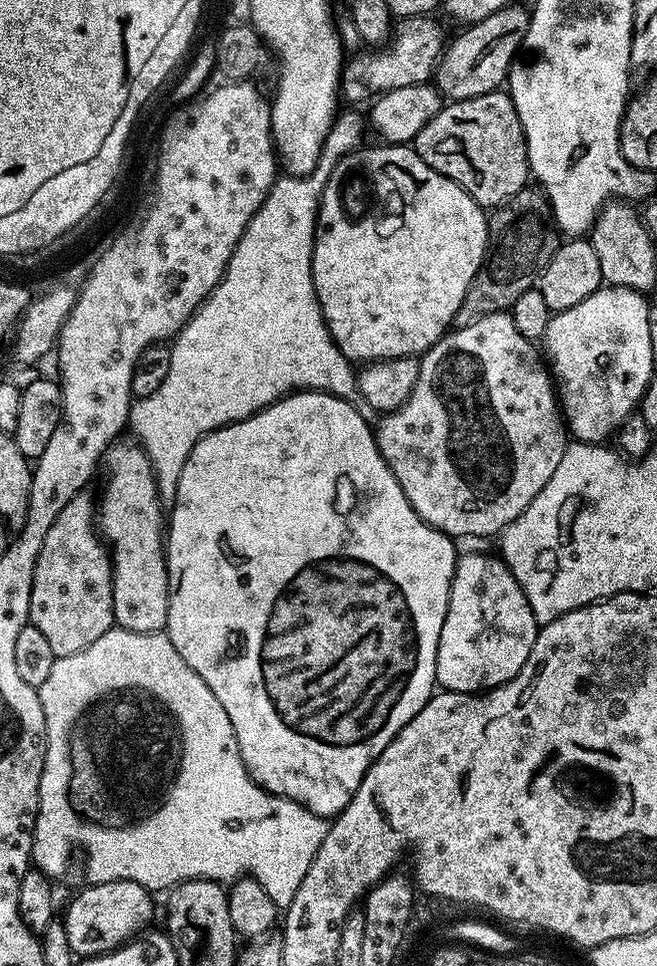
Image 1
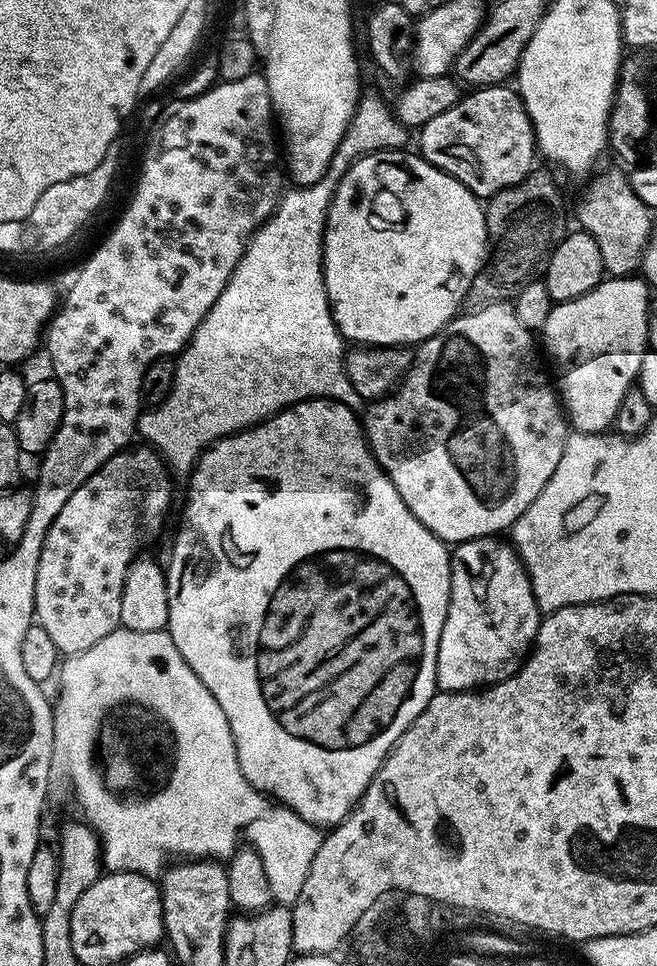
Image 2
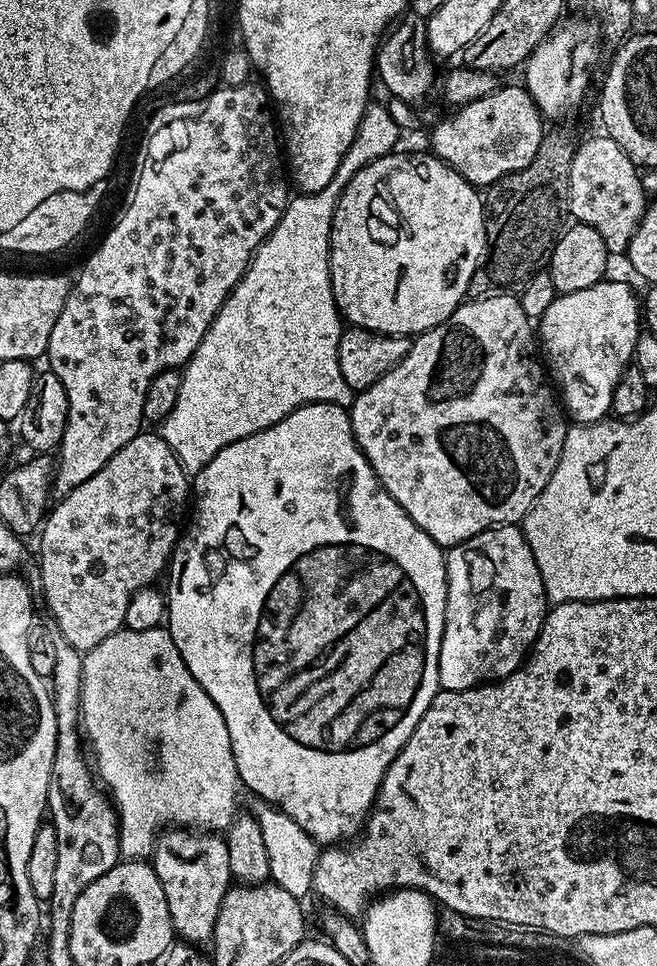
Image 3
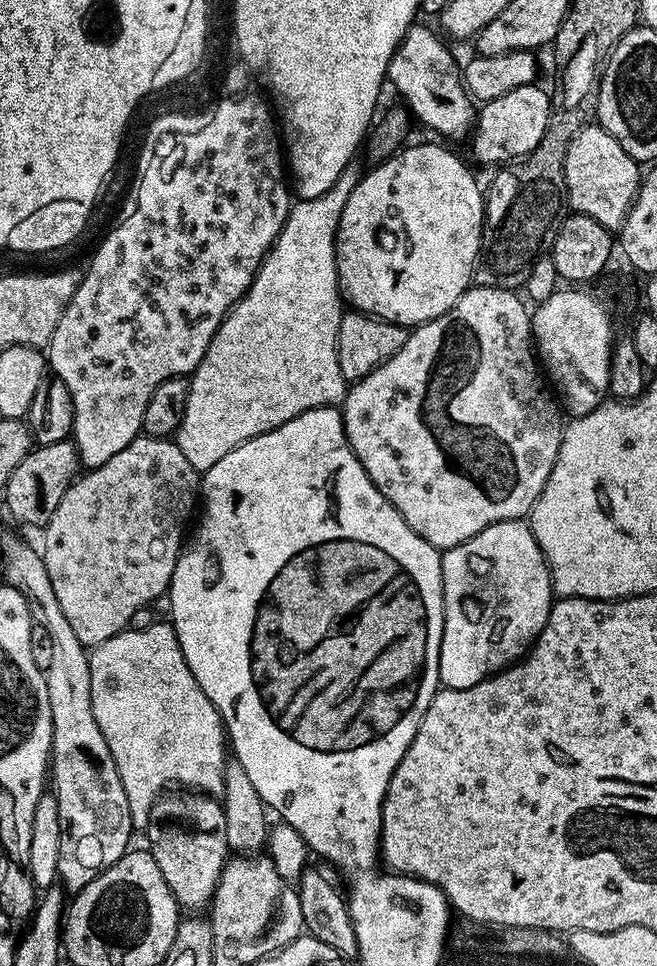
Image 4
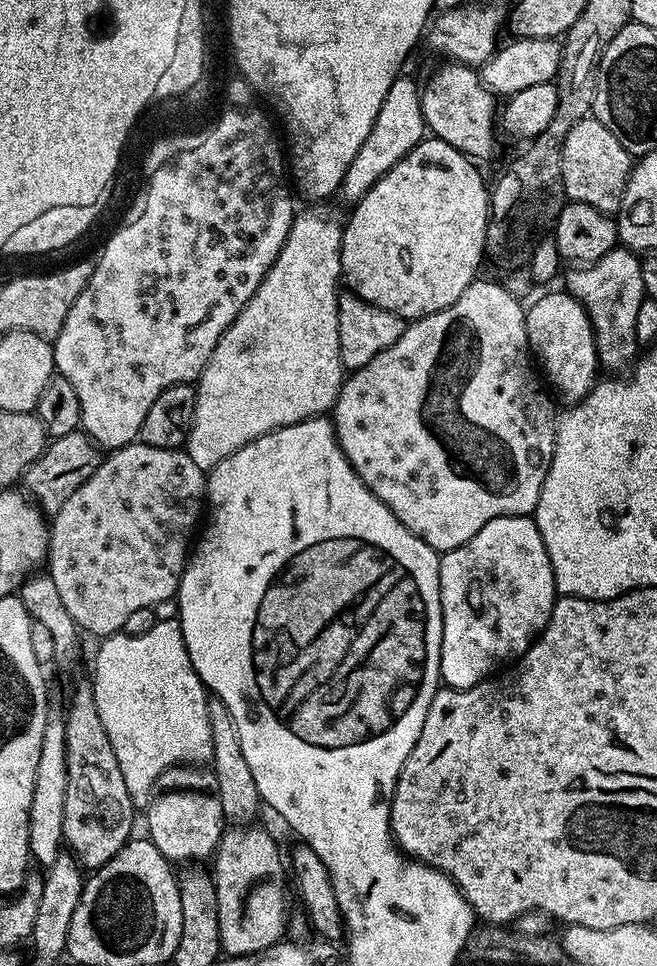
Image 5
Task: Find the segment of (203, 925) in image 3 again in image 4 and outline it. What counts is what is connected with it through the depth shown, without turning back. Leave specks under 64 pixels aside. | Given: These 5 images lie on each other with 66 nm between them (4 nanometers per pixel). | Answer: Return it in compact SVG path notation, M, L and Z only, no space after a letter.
M192 794L189 800L164 800L160 798L152 805L152 813L148 816L146 833L154 862L158 862L158 870L162 870L162 878L166 878L166 886L170 886L170 894L174 894L177 905L181 909L207 909L212 902L212 895L220 881L224 865L230 859L230 849L226 842L226 814L224 805L219 799L209 798L204 794Z

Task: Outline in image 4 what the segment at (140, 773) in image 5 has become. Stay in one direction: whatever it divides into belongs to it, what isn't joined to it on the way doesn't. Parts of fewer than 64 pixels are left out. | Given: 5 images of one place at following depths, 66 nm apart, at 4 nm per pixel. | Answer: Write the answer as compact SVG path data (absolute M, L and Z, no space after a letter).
M153 622L148 628L125 630L95 645L90 652L90 702L126 786L133 829L140 830L147 825L152 805L161 795L160 788L171 780L189 784L192 790L204 794L223 793L226 725L220 719L219 710L206 698L202 686L198 686L194 674L190 674L190 666L186 666L182 646L171 623Z

